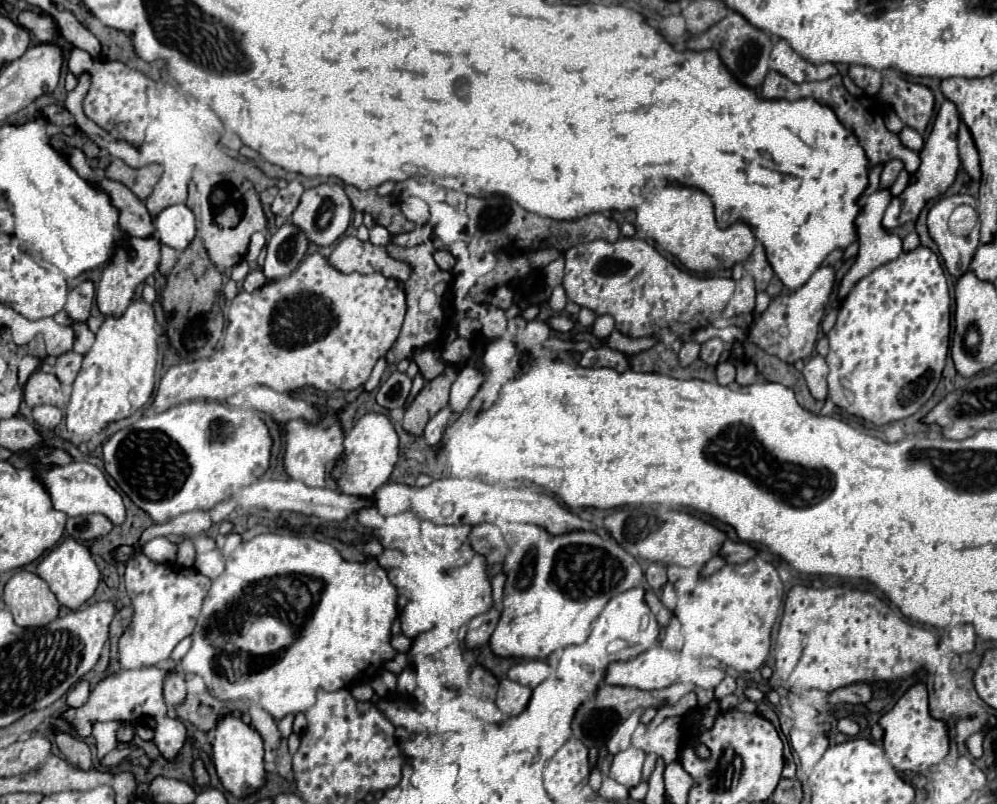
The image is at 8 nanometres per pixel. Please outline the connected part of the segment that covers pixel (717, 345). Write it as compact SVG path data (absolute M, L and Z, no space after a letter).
M711 338L707 342L701 344L701 352L699 352L699 358L709 364L709 366L715 366L721 358L721 352L725 350L725 344L721 338Z

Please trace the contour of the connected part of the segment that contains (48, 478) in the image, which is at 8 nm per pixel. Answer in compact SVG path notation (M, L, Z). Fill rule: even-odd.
M71 462L67 466L55 466L49 470L37 472L37 480L47 488L53 508L65 512L67 516L81 514L105 514L113 524L121 524L125 520L125 506L121 496L107 484L103 472L89 462Z

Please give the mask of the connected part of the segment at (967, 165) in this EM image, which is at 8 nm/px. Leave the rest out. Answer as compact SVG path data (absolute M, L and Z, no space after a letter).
M961 124L961 128L959 128L959 158L961 158L963 170L971 176L971 180L979 182L981 180L979 156L977 156L977 148L975 148L975 144L971 140L971 134L969 134L965 124Z

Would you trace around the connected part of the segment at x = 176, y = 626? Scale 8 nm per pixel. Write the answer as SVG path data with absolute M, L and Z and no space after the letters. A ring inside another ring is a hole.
M137 554L127 562L125 588L131 598L133 618L119 638L119 664L121 670L157 666L169 660L173 648L193 634L197 614L201 612L203 598L211 580L193 568L179 568L175 564L159 564L145 554Z

